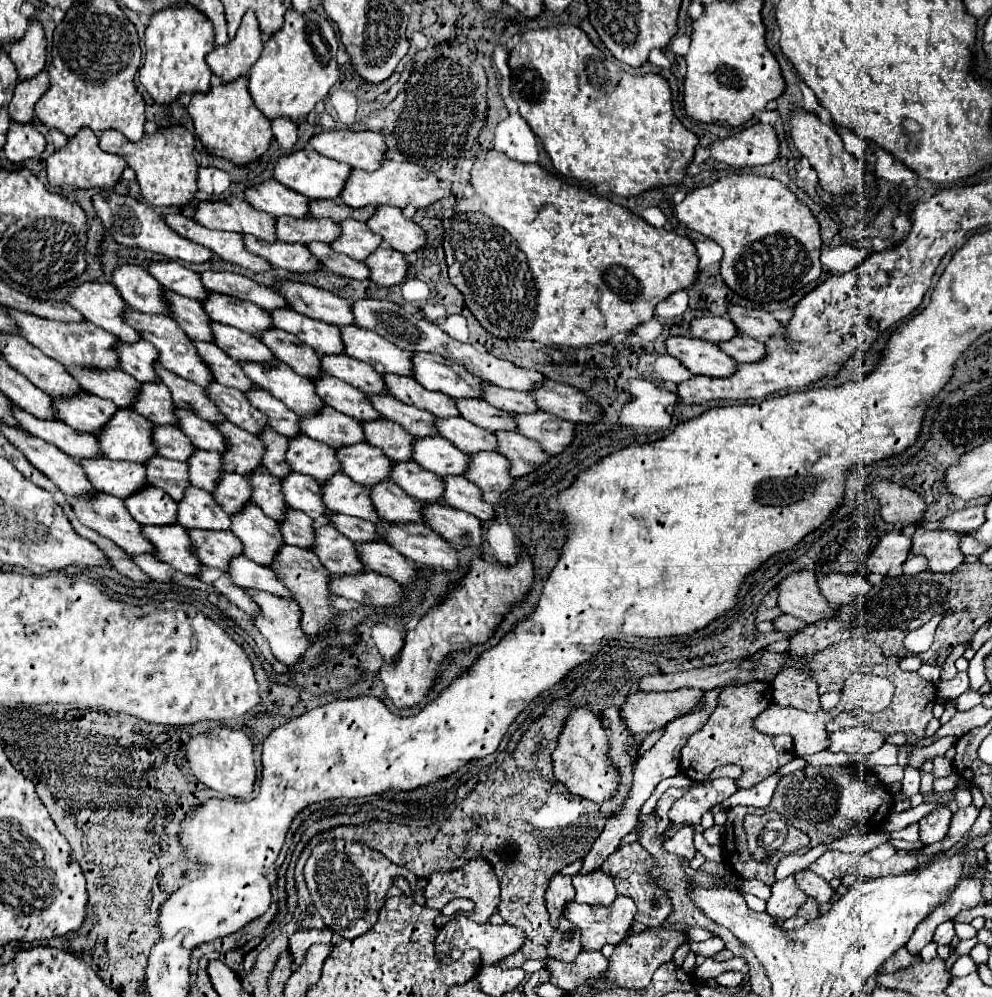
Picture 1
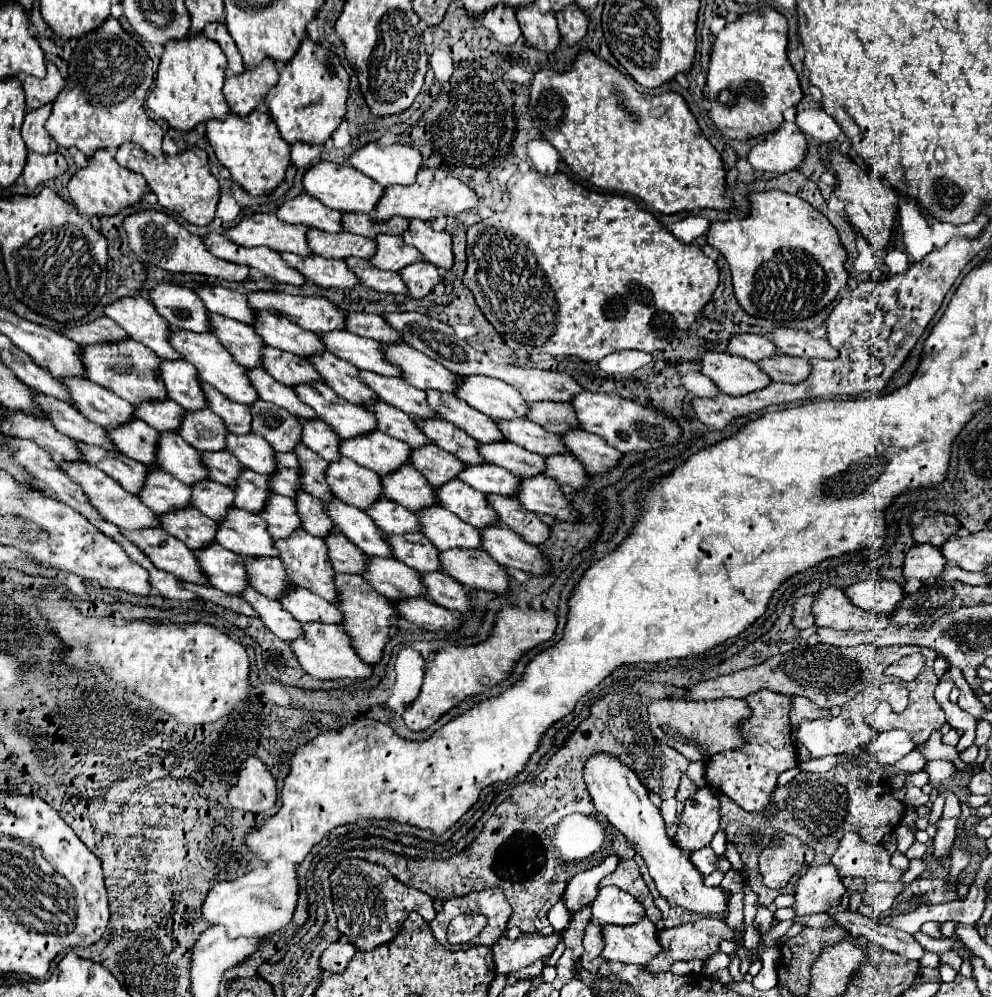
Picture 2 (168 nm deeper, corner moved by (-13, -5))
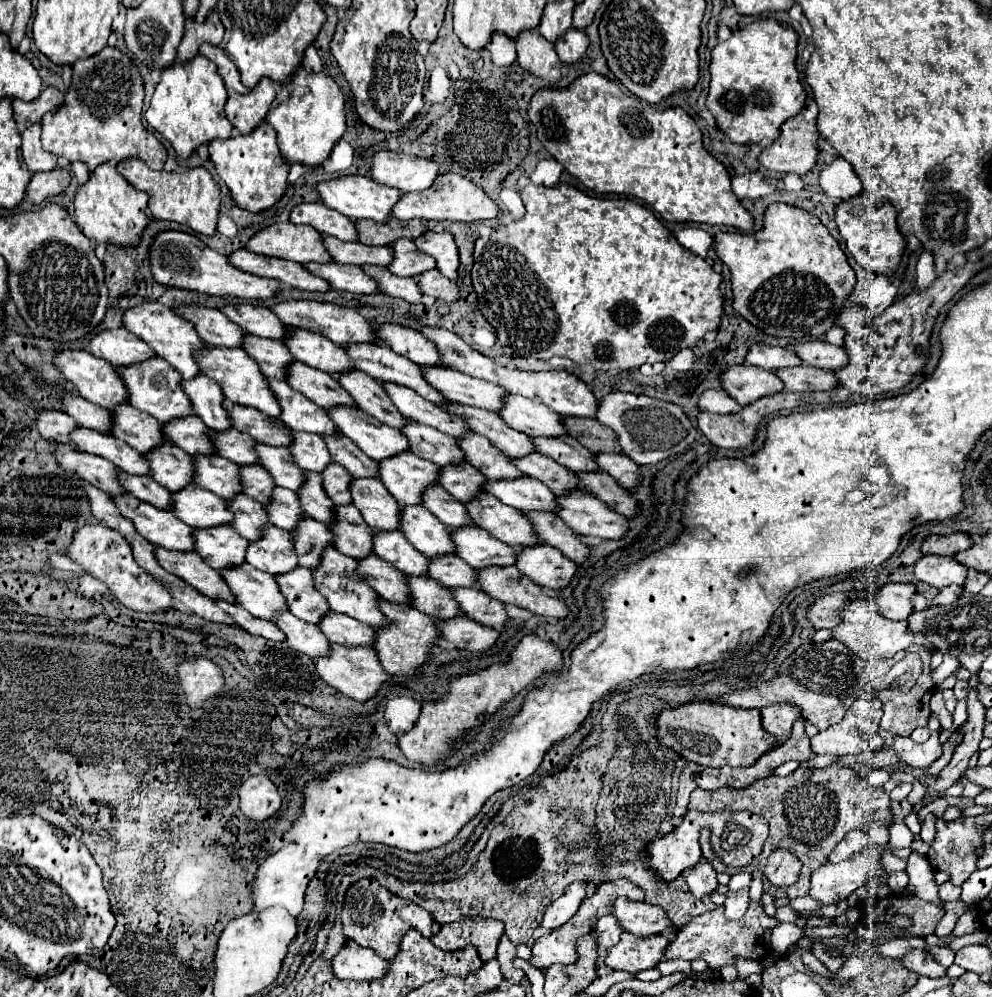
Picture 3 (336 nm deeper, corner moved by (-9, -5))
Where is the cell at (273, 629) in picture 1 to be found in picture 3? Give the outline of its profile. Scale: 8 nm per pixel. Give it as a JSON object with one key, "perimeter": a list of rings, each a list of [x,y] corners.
{"perimeter":[[[332,644],[332,654],[328,658],[318,658],[316,670],[320,670],[320,678],[334,686],[338,692],[342,692],[348,698],[354,698],[358,702],[366,702],[374,698],[384,682],[390,680],[390,674],[384,672],[378,654],[374,648],[348,648],[348,646],[338,646]]]}

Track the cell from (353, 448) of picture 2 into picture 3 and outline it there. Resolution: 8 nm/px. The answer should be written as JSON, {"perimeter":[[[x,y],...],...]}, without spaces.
{"perimeter":[[[398,454],[380,464],[380,480],[400,506],[418,506],[428,486],[440,482],[440,466],[416,454]]]}

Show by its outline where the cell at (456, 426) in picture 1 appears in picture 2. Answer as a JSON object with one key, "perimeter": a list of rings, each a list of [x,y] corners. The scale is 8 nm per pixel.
{"perimeter":[[[508,440],[478,444],[478,452],[484,460],[502,466],[516,476],[532,476],[544,472],[544,458],[540,454],[528,452],[522,446],[516,446]]]}

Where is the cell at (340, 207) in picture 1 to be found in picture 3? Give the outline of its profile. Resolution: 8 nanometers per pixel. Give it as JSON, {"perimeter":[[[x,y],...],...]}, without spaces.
{"perimeter":[[[392,218],[388,224],[364,220],[356,222],[360,242],[368,246],[390,246],[398,238],[410,238],[416,240],[422,234],[428,232],[428,226],[422,224],[420,220],[396,220]]]}

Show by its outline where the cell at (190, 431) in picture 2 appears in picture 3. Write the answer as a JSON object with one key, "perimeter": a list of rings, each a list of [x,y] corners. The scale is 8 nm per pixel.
{"perimeter":[[[232,428],[232,430],[226,430],[224,434],[214,434],[210,430],[210,436],[212,436],[212,442],[222,458],[228,458],[240,466],[258,464],[258,454],[254,448],[256,442],[246,432]]]}

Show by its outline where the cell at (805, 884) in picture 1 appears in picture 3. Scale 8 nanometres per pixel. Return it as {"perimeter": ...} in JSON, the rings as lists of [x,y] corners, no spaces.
{"perimeter":[[[912,950],[910,954],[906,954],[900,960],[906,968],[910,968],[912,972],[920,974],[920,976],[928,976],[928,978],[944,978],[946,976],[946,968],[940,966],[930,954],[926,954],[924,950]]]}

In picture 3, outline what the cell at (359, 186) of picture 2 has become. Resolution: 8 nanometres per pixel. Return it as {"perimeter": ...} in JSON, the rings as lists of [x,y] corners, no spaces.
{"perimeter":[[[340,176],[328,182],[318,184],[318,194],[322,196],[322,202],[328,208],[338,210],[340,214],[352,218],[352,220],[376,220],[376,222],[388,222],[392,216],[392,206],[400,200],[400,190],[378,184],[376,180],[368,176]]]}

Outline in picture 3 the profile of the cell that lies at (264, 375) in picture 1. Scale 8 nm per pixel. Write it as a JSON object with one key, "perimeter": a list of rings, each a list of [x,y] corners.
{"perimeter":[[[328,410],[328,414],[334,418],[340,432],[376,462],[410,450],[408,438],[400,430],[378,422],[362,410]]]}

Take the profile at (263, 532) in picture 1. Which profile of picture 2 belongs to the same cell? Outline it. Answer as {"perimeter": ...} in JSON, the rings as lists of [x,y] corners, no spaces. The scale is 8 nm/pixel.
{"perimeter":[[[298,528],[288,538],[274,540],[274,548],[278,550],[278,556],[284,562],[284,570],[286,570],[286,576],[290,582],[294,582],[296,586],[308,588],[310,592],[318,594],[324,600],[332,600],[332,602],[336,600],[336,588],[332,582],[334,570],[332,570],[332,566],[328,566],[328,556],[326,556],[322,538],[312,536],[312,534]]]}

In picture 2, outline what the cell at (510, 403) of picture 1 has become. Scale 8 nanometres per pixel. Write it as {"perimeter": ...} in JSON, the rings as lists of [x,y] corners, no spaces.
{"perimeter":[[[534,402],[528,408],[526,418],[554,434],[564,434],[570,428],[578,428],[576,414],[568,402]]]}

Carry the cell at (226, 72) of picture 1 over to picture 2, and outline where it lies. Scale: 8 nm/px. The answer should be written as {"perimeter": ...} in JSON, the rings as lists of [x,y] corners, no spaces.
{"perimeter":[[[264,58],[258,66],[244,70],[238,76],[228,76],[224,82],[224,96],[228,100],[230,112],[240,116],[250,114],[252,108],[258,108],[258,102],[276,82],[278,70],[272,58]]]}

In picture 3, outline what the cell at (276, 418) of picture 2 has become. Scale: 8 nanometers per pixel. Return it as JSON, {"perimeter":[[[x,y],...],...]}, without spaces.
{"perimeter":[[[296,434],[296,442],[288,450],[292,450],[294,462],[310,472],[322,472],[332,462],[324,436],[320,434]]]}

